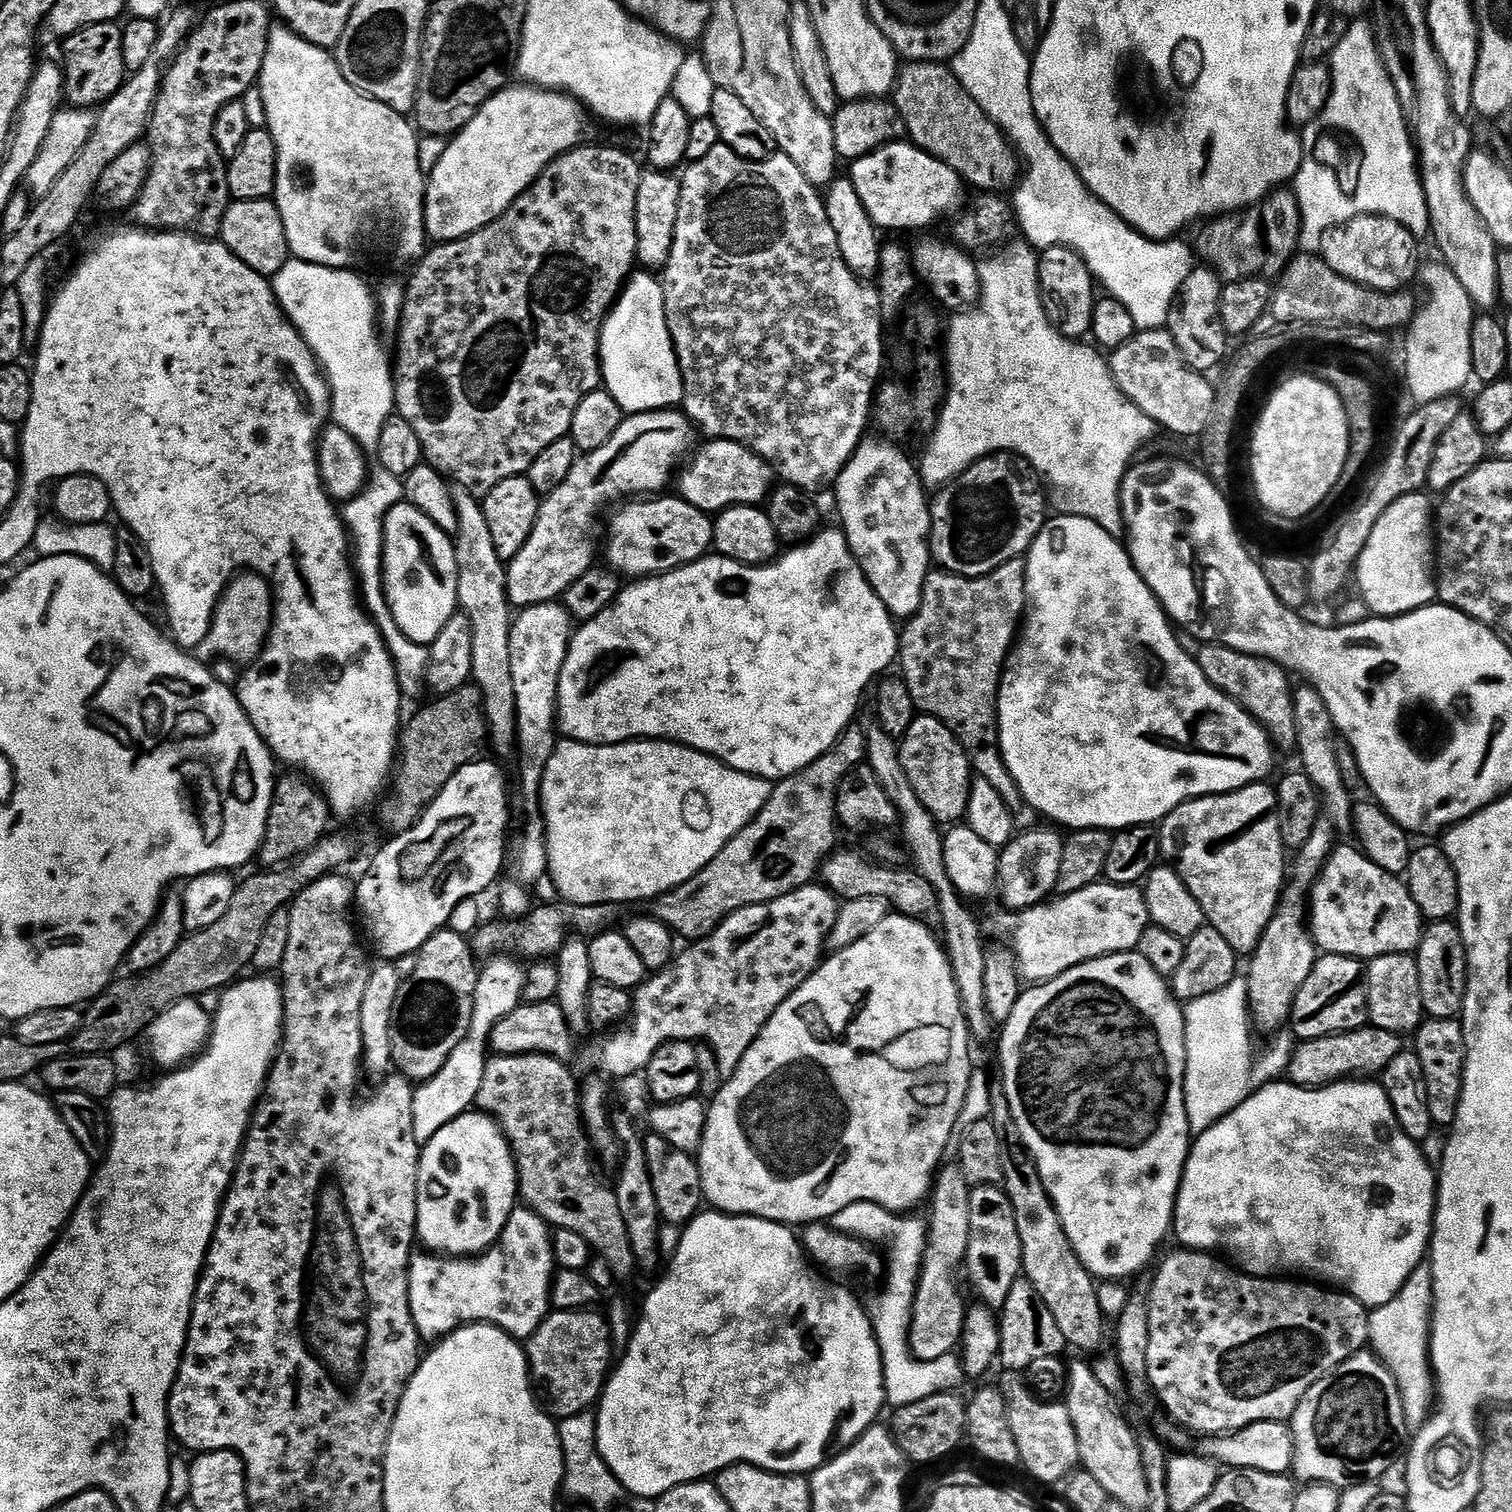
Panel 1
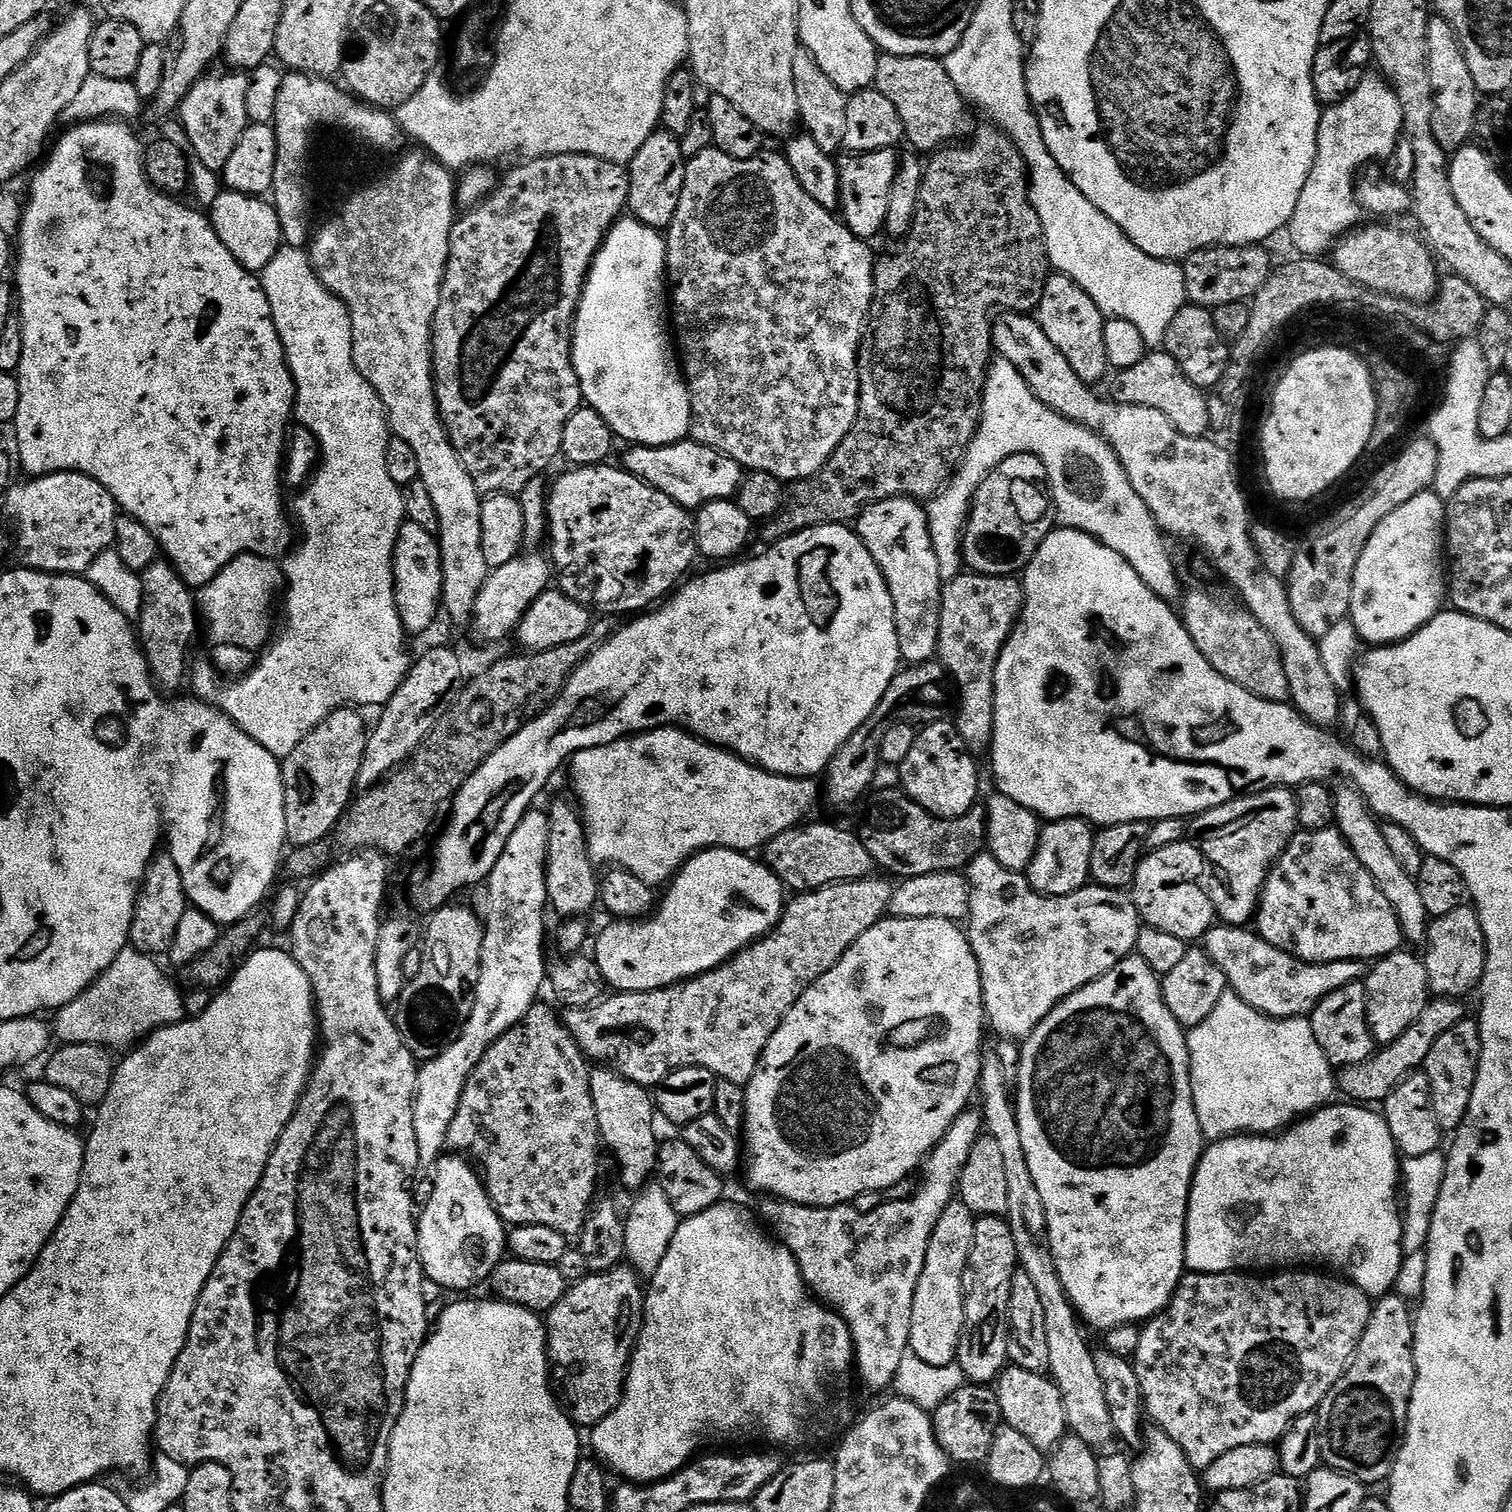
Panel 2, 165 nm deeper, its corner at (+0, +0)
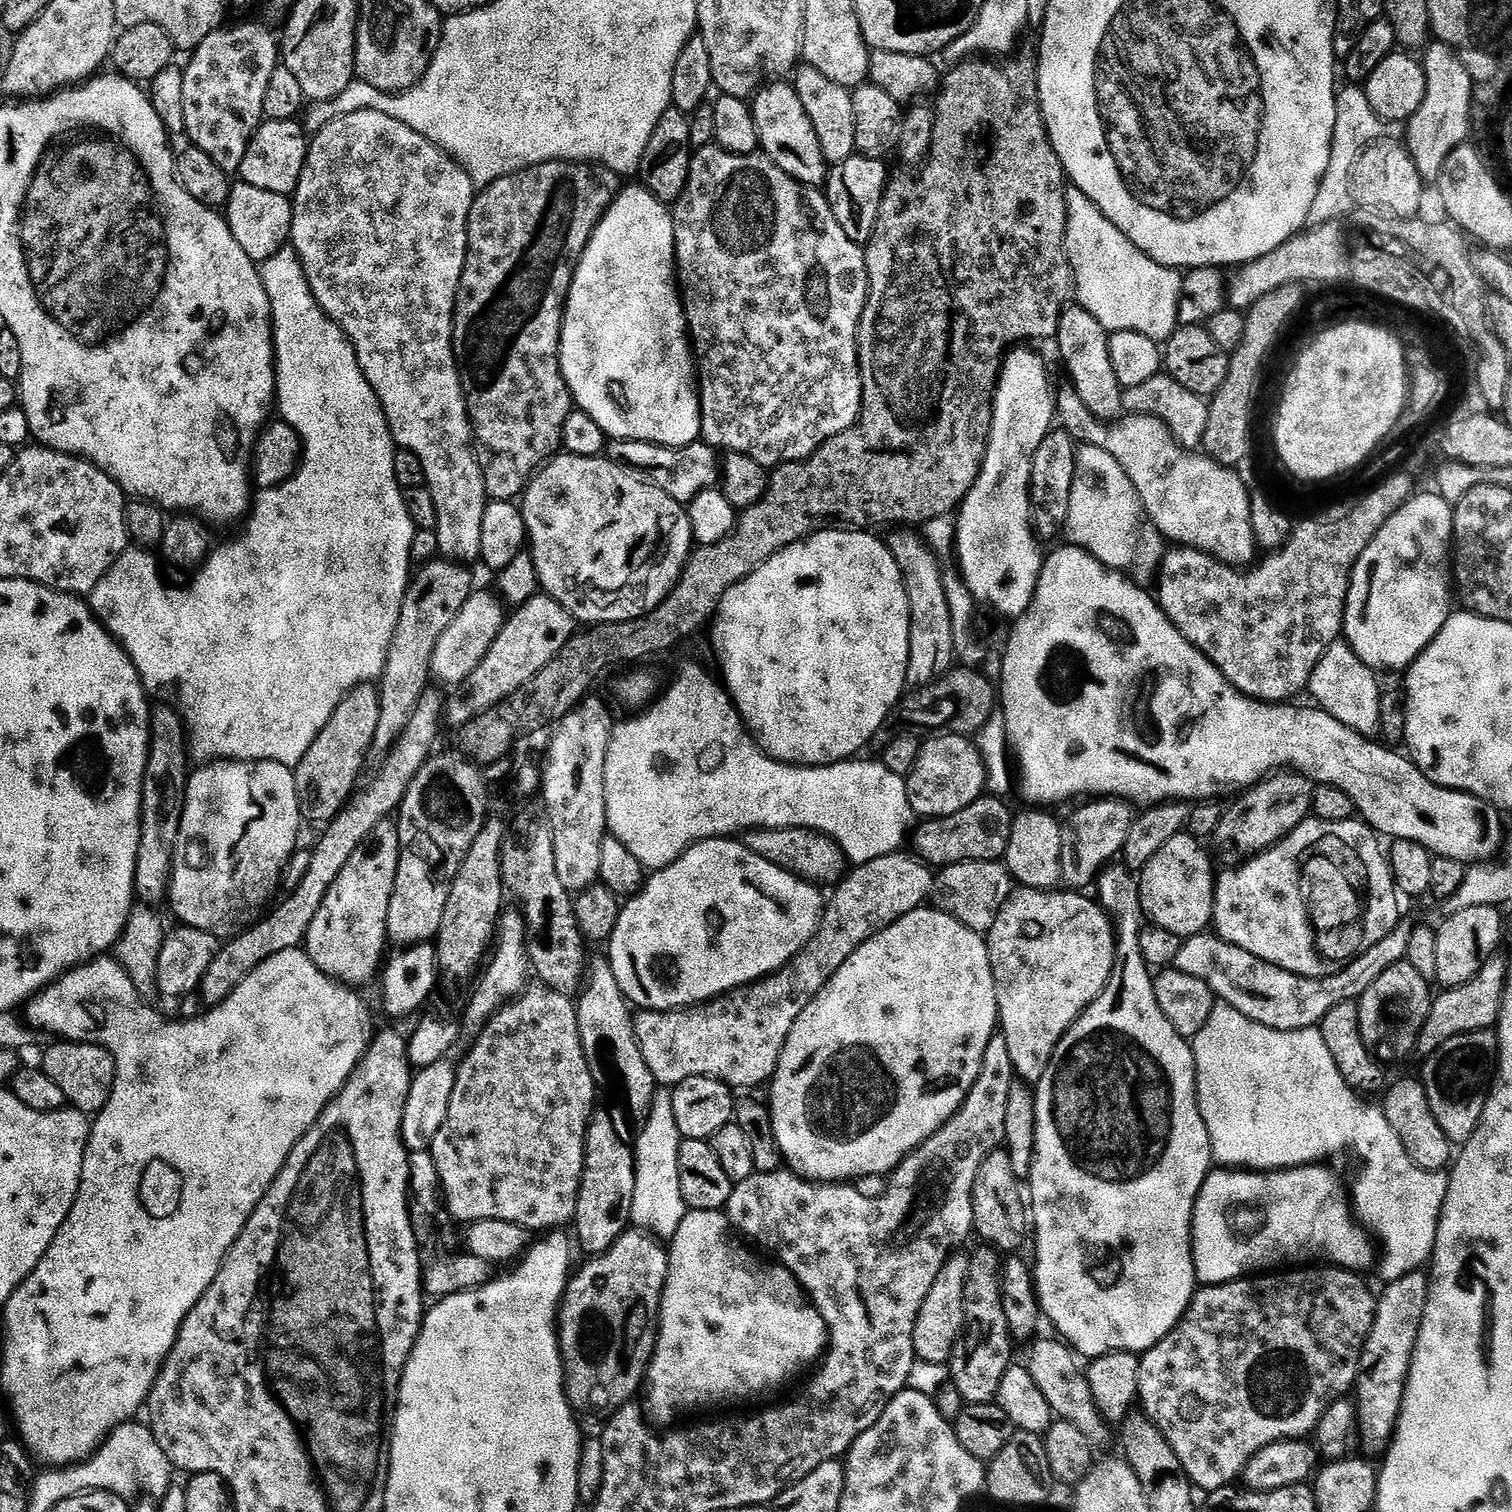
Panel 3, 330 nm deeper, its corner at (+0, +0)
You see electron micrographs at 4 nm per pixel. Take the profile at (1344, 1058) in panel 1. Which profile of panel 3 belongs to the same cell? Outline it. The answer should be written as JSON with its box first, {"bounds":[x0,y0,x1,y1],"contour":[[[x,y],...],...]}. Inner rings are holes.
{"bounds":[1420,954,1510,1053],"contour":[[[1493,954],[1485,960],[1484,964],[1470,978],[1470,982],[1462,982],[1462,986],[1445,988],[1433,999],[1432,1010],[1429,1012],[1426,1022],[1420,1031],[1421,1053],[1433,1052],[1442,1042],[1450,1042],[1458,1034],[1470,1034],[1471,1032],[1486,1032],[1495,1029],[1500,1020],[1500,1007],[1504,997],[1506,978],[1510,975],[1510,968],[1500,954]]]}

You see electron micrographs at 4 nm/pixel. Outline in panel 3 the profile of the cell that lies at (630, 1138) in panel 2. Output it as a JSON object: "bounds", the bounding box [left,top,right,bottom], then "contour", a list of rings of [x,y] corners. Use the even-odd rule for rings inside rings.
{"bounds":[575,955,658,1110],"contour":[[[603,955],[596,956],[593,960],[591,957],[587,961],[586,975],[583,977],[575,1005],[584,1053],[590,1058],[596,1058],[600,1048],[609,1048],[612,1051],[612,1064],[624,1083],[629,1106],[648,1110],[658,1085],[654,1074],[650,1074],[650,1066],[646,1066],[646,1058],[642,1058],[642,1050],[638,1046],[633,1009],[625,1000],[624,991],[618,986],[618,978],[614,978],[612,965]]]}

